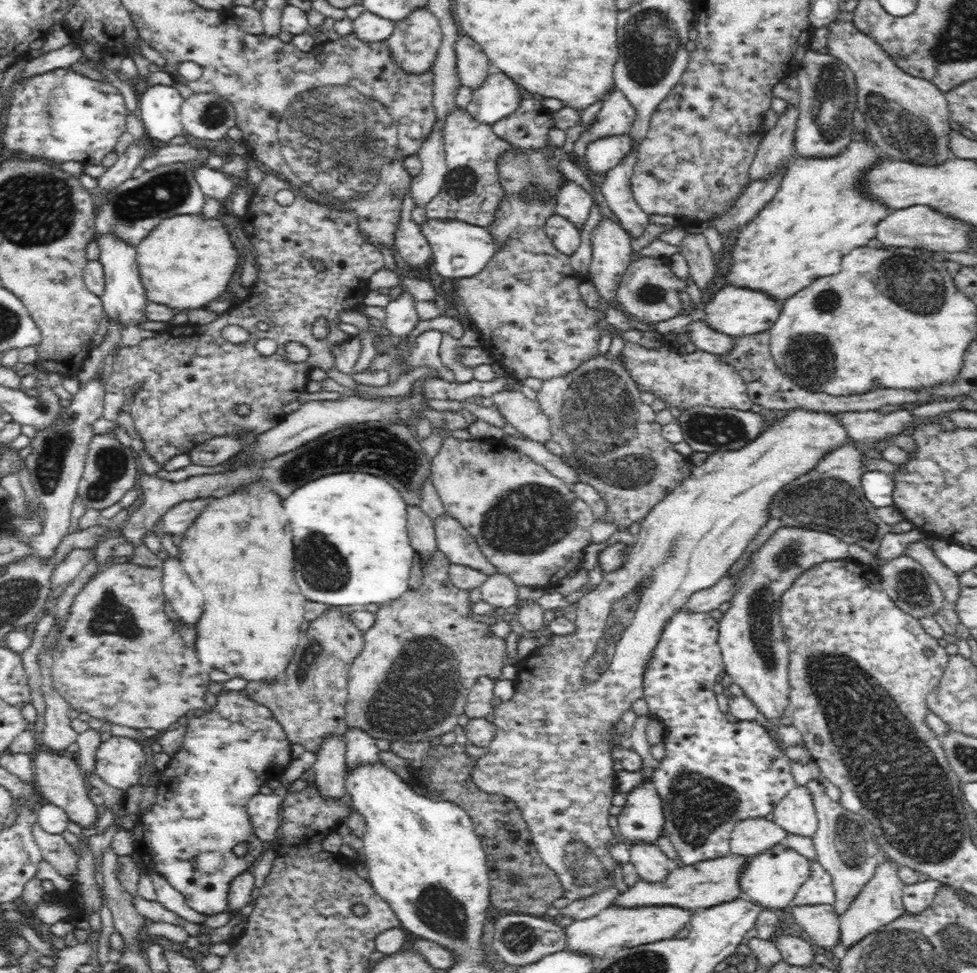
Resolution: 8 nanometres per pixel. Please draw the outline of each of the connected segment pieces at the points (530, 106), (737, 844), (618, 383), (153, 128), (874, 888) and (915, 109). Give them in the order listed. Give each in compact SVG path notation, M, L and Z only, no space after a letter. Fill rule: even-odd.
M527 100L510 116L491 124L494 134L520 150L542 150L548 146L550 128L554 128L554 112L540 100Z
M764 817L741 820L734 825L729 842L730 852L752 857L781 844L786 836L780 826Z
M606 354L590 358L566 376L543 381L537 392L537 401L551 422L553 441L562 447L560 457L574 468L581 482L593 486L606 501L606 514L601 520L614 522L616 529L627 529L634 521L644 518L658 502L682 484L690 476L695 464L687 455L674 450L673 444L662 437L662 426L655 420L656 413L651 405L640 400L641 390L625 369L621 357L613 361Z
M150 85L140 91L138 118L142 120L149 139L168 142L185 134L181 120L182 104L183 98L173 85Z
M884 857L882 862L875 867L873 877L858 892L857 897L850 903L848 910L839 916L840 921L840 942L835 949L838 957L846 952L853 944L861 941L869 934L882 929L890 922L901 917L905 912L902 902L902 893L905 883L898 876L898 864L892 859Z
M852 21L830 23L826 47L846 63L857 85L857 110L864 115L867 135L880 156L922 166L938 166L954 157L950 149L950 114L944 91L902 71L889 53L858 30Z

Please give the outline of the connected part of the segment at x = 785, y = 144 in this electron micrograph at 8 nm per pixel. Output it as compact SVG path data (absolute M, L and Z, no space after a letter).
M786 107L776 126L766 132L749 168L750 180L764 180L790 162L795 154L795 133L799 108Z

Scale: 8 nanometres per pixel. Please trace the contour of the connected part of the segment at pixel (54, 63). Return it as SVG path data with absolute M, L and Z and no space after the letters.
M69 43L62 46L62 48L29 59L22 74L18 77L24 80L24 78L44 74L44 72L64 69L64 67L70 67L71 65L76 64L76 62L80 61L82 56L82 49L76 44Z

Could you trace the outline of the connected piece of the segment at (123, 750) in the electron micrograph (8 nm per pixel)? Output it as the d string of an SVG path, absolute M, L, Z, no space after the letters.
M112 735L97 748L96 773L115 789L126 791L136 785L146 768L142 745L134 739Z

